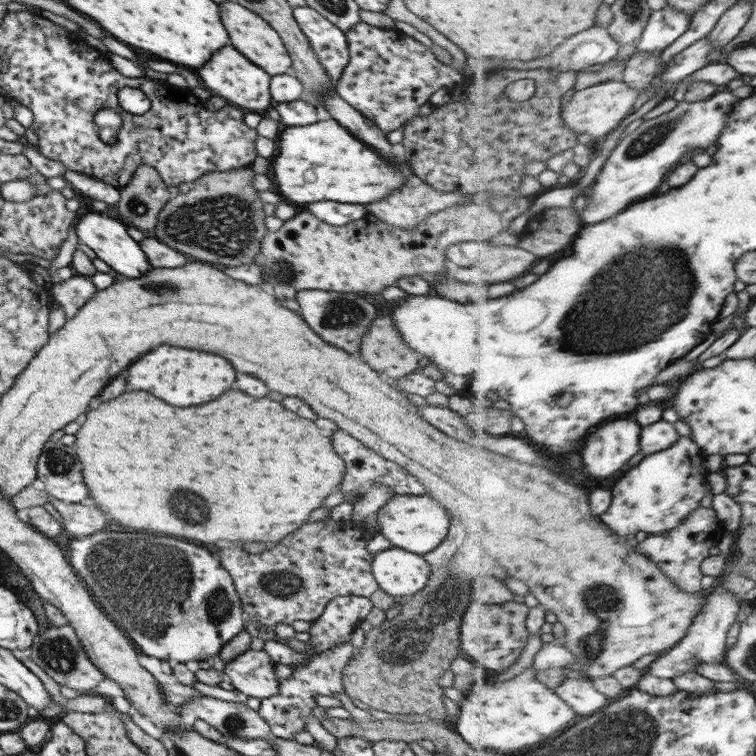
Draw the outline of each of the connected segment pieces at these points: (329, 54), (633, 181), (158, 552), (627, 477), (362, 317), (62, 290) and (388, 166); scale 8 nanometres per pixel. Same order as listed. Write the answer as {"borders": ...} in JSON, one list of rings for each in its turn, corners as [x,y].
{"borders":[[[[308,5],[293,7],[293,17],[308,39],[331,83],[336,85],[349,63],[348,42],[344,32]]],[[[731,90],[700,102],[684,100],[675,109],[645,121],[633,133],[622,138],[606,160],[595,184],[584,192],[589,198],[589,205],[580,214],[583,224],[593,225],[610,220],[628,206],[652,196],[664,184],[668,173],[678,168],[680,162],[683,164],[688,154],[718,142],[734,104],[741,100]]],[[[132,532],[94,533],[84,540],[70,542],[68,548],[69,563],[78,572],[79,578],[88,584],[96,602],[147,656],[178,664],[206,661],[218,654],[224,644],[245,628],[246,615],[232,577],[206,548],[174,538]]],[[[680,438],[677,442],[663,452],[654,455],[648,455],[637,467],[634,467],[626,474],[621,476],[612,486],[614,500],[610,510],[602,516],[603,522],[608,522],[608,526],[612,527],[616,533],[621,536],[629,534],[638,535],[640,532],[648,532],[648,534],[662,534],[680,527],[684,524],[684,520],[688,520],[688,516],[702,506],[702,500],[706,498],[706,494],[712,493],[708,483],[708,473],[706,462],[708,455],[693,438]]],[[[301,290],[295,294],[300,305],[300,314],[308,322],[309,327],[325,340],[349,353],[358,353],[361,338],[368,330],[369,324],[380,313],[371,299],[353,292],[328,292],[325,290]]],[[[81,274],[52,285],[55,300],[66,311],[66,320],[70,320],[96,291],[90,276]]],[[[337,120],[316,121],[306,126],[283,127],[277,139],[278,156],[274,156],[269,174],[272,184],[287,204],[310,204],[325,200],[348,204],[370,204],[390,196],[397,188],[405,186],[408,176],[404,173],[408,162],[404,160],[389,161],[375,148],[356,138],[352,131],[343,127]]]]}

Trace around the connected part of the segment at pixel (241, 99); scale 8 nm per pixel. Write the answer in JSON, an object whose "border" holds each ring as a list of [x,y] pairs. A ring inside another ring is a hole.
{"border":[[[229,44],[224,48],[220,48],[220,52],[216,52],[208,60],[208,64],[204,64],[200,68],[198,74],[202,78],[201,85],[203,87],[212,94],[226,99],[228,103],[240,107],[245,112],[260,114],[275,104],[269,89],[271,76]]]}

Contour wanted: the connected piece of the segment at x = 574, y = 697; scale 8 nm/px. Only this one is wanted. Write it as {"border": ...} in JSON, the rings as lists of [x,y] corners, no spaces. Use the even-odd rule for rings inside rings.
{"border":[[[588,677],[568,678],[555,691],[582,716],[594,716],[611,703],[611,697],[600,692],[594,681]]]}

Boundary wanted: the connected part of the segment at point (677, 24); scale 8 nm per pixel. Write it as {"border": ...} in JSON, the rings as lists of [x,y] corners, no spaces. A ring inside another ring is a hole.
{"border":[[[669,5],[654,11],[643,39],[638,44],[638,52],[655,53],[666,50],[678,38],[682,38],[684,32],[690,30],[692,16],[693,14],[686,14]]]}

